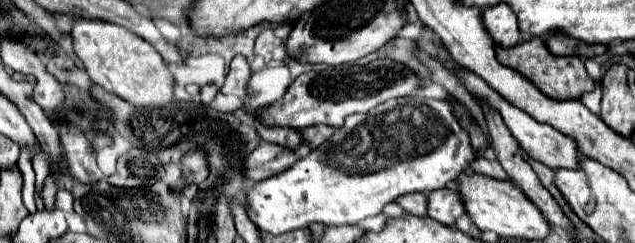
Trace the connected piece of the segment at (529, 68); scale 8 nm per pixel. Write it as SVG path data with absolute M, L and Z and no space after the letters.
M531 37L529 41L521 43L521 45L515 45L511 49L497 47L495 53L497 53L497 59L503 65L507 65L507 67L515 69L517 73L521 73L525 79L529 79L539 91L543 91L551 99L559 99L559 101L581 99L583 93L595 89L595 81L589 77L589 73L585 71L583 61L577 55L573 55L573 57L555 57L547 51L547 47L543 45L543 41L539 37Z

